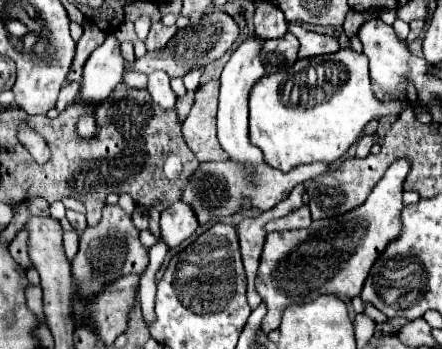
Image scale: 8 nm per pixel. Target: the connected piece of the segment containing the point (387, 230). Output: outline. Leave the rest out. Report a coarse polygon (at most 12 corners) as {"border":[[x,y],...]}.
{"border":[[407,159],[367,201],[267,235],[265,333],[289,305],[357,297],[401,235]]}

